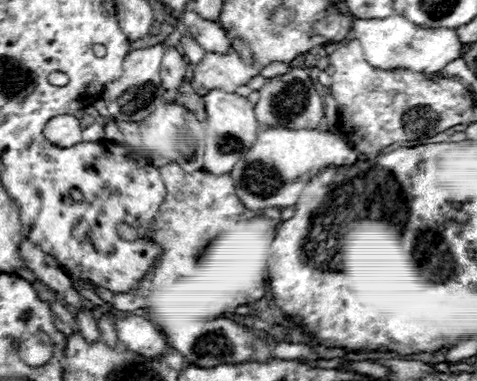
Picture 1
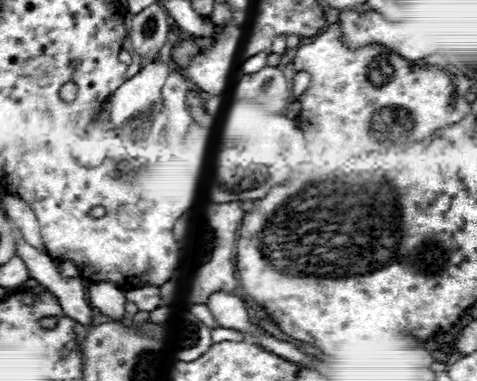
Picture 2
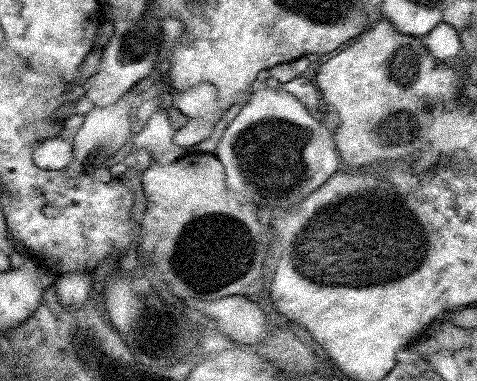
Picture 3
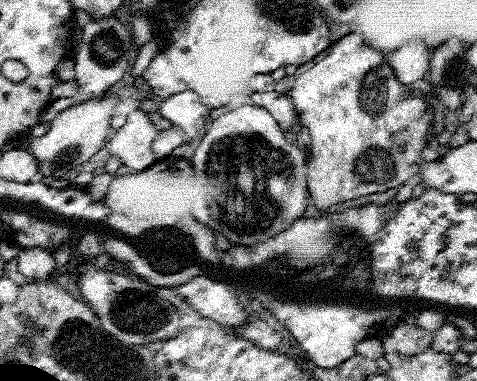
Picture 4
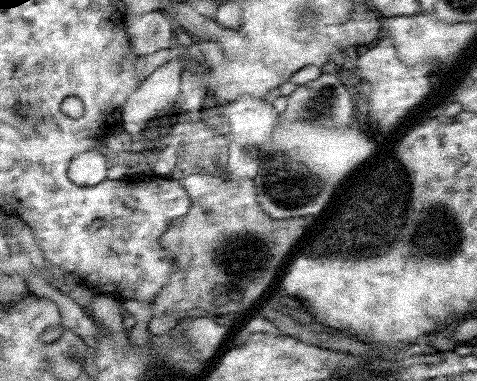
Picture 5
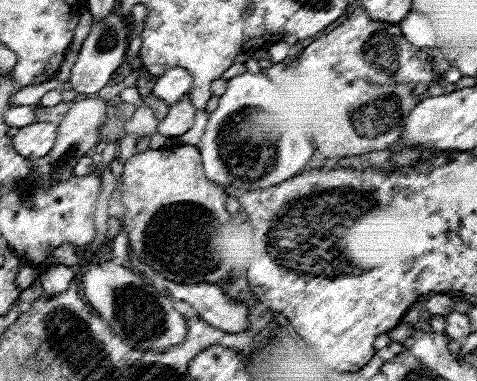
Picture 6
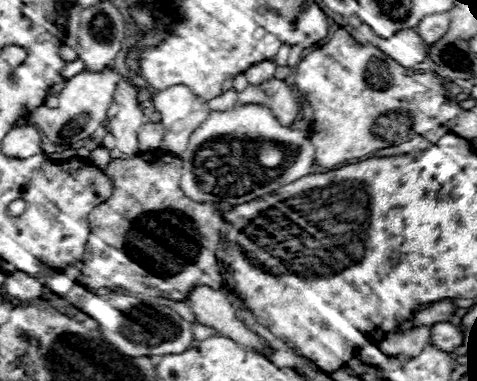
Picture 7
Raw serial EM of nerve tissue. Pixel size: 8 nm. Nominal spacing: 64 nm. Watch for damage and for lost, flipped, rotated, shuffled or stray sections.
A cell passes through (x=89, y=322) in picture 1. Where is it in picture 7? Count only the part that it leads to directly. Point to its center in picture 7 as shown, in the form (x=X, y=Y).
(x=26, y=287)

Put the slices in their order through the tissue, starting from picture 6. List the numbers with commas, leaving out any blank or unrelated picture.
6, 3, 4, 7, 2, 5, 1

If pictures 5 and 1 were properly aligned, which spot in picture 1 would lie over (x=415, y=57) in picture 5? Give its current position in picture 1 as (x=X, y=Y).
(x=381, y=57)

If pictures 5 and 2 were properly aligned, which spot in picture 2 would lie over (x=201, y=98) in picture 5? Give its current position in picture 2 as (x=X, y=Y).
(x=187, y=90)

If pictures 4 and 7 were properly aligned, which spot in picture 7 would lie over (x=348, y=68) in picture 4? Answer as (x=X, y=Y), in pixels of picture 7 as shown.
(x=349, y=53)

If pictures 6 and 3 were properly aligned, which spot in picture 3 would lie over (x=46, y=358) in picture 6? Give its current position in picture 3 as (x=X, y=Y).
(x=65, y=367)

